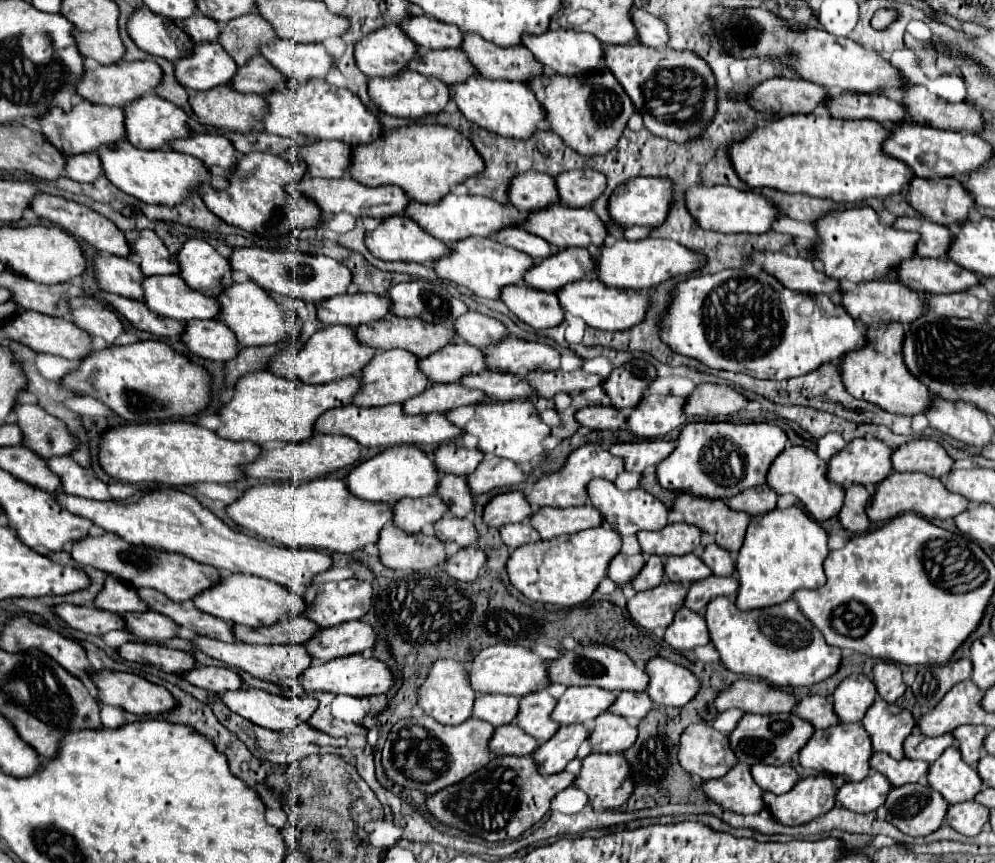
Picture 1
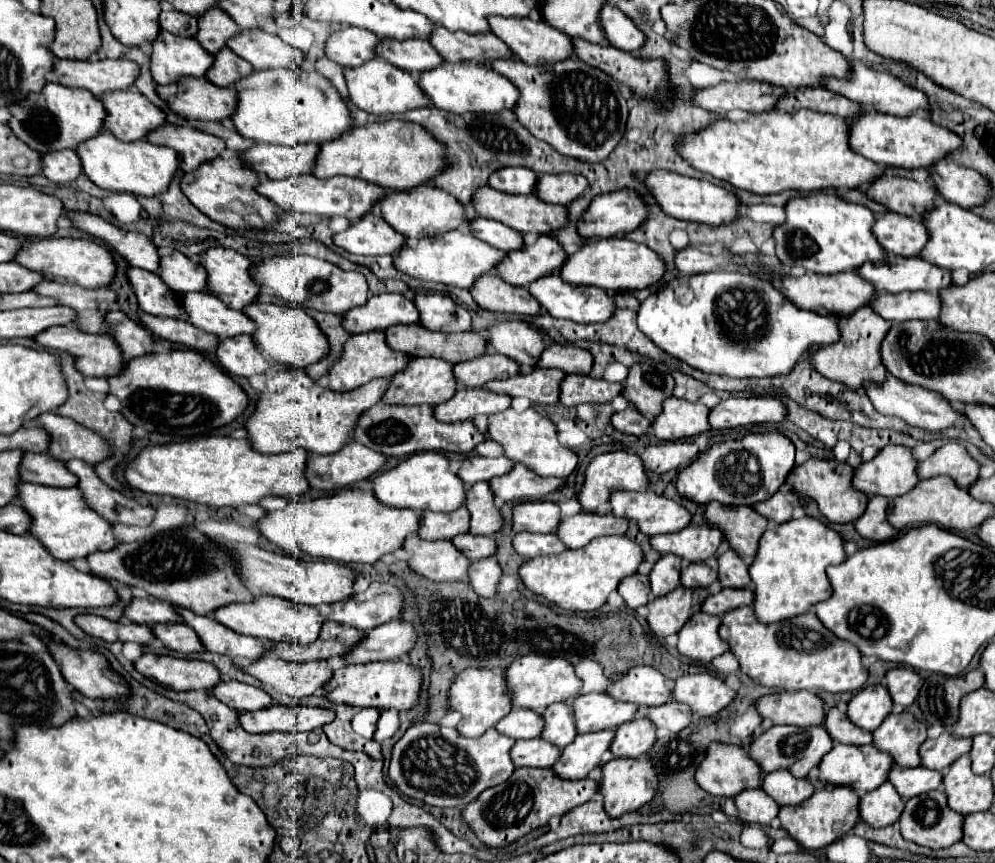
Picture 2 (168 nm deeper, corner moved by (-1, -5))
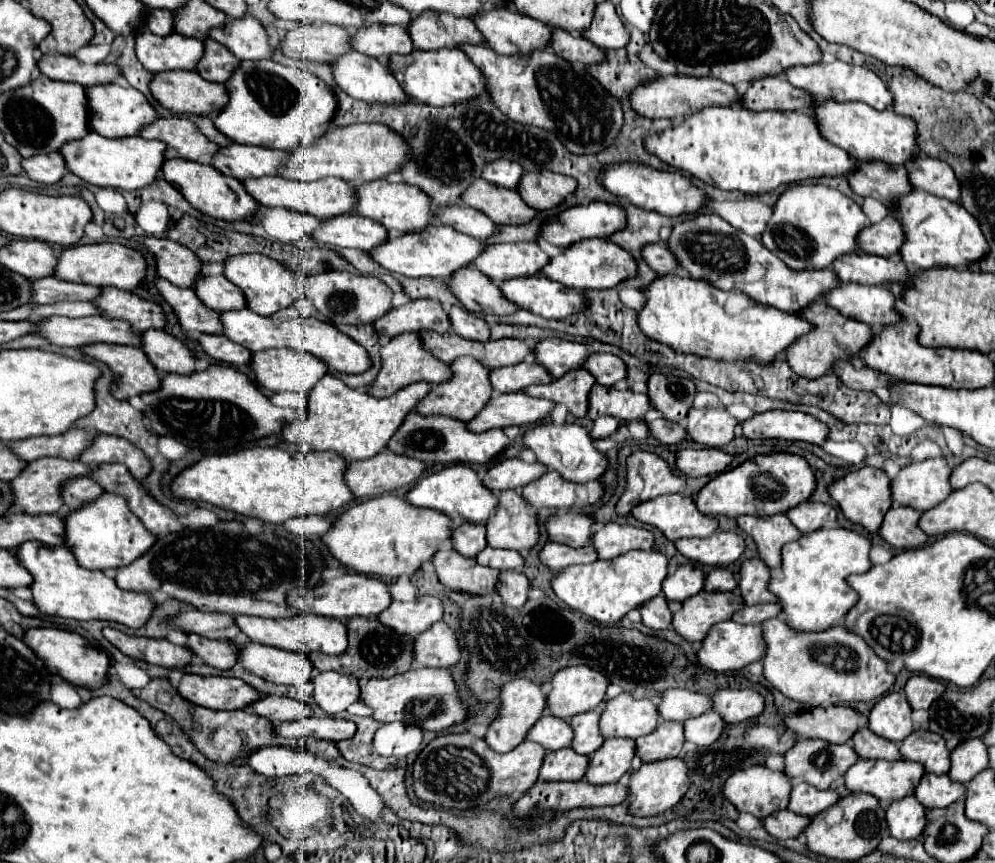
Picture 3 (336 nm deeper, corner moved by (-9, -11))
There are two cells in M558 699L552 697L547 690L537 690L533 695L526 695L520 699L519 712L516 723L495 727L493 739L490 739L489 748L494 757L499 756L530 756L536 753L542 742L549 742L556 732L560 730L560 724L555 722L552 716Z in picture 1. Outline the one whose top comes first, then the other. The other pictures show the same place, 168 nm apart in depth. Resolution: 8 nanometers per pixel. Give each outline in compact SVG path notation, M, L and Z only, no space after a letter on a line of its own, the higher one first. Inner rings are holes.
M545 689L523 696L515 724L538 742L549 742L561 728L552 716L557 702Z
M512 723L502 727L495 727L493 739L489 748L494 757L499 756L530 756L536 753L540 742L526 734L517 724Z

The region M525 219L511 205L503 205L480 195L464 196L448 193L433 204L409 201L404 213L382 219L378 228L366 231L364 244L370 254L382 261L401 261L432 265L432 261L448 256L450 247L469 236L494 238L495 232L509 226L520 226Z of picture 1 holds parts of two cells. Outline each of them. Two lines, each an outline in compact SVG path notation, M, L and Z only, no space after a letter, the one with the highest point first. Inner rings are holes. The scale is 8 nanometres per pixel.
M450 192L442 199L434 201L433 204L409 201L404 213L430 236L447 245L452 245L469 236L493 239L495 232L498 232L499 229L520 226L525 219L525 214L519 212L515 207L511 207L511 205L499 204L496 200L480 195L466 194L461 196Z
M405 213L386 217L378 224L378 228L366 231L364 244L372 256L382 261L401 261L430 266L432 261L448 256L451 247L451 245L443 244L442 241L430 236L420 225L410 220Z

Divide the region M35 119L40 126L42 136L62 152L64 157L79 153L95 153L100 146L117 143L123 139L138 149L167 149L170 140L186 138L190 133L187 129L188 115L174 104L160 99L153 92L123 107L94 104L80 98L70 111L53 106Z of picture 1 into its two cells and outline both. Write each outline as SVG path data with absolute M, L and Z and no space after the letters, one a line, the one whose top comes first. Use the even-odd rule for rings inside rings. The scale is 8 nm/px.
M153 92L141 96L140 99L123 106L124 126L126 130L125 140L137 146L138 149L158 150L167 149L170 140L188 137L190 131L187 129L188 115L182 109L175 107L160 99Z
M81 98L70 111L53 106L35 119L40 126L42 136L46 137L46 140L59 152L62 152L64 157L79 153L95 153L100 146L117 143L126 136L123 107L94 104L94 102Z

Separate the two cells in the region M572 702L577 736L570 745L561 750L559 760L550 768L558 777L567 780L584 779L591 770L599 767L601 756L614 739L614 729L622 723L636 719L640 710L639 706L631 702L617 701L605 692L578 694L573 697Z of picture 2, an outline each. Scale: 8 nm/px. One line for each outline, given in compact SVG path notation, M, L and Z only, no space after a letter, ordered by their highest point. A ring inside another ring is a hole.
M605 692L578 694L572 702L577 734L614 730L622 723L636 719L640 710L639 706L617 701Z
M614 730L577 734L575 740L561 750L559 760L550 769L562 779L584 779L591 770L600 766L601 756L613 739Z

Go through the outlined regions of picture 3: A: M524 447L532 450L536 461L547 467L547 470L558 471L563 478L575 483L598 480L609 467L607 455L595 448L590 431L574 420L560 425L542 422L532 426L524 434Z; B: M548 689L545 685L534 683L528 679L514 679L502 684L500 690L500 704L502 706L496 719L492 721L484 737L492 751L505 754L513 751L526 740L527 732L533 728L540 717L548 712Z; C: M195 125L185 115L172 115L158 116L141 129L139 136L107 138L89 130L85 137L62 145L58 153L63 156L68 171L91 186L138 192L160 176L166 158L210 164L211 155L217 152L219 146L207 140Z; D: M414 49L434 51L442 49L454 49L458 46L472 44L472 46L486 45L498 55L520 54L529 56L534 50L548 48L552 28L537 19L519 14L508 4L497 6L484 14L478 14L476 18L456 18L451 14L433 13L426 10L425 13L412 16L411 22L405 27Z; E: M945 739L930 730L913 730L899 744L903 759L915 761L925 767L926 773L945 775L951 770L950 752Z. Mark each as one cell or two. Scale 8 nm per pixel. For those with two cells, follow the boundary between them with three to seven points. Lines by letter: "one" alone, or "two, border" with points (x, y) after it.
A: one
B: one
C: two, border (139, 136), (161, 141), (165, 145), (163, 154), (166, 157)
D: two, border (472, 18), (471, 22), (482, 35), (485, 44)
E: one

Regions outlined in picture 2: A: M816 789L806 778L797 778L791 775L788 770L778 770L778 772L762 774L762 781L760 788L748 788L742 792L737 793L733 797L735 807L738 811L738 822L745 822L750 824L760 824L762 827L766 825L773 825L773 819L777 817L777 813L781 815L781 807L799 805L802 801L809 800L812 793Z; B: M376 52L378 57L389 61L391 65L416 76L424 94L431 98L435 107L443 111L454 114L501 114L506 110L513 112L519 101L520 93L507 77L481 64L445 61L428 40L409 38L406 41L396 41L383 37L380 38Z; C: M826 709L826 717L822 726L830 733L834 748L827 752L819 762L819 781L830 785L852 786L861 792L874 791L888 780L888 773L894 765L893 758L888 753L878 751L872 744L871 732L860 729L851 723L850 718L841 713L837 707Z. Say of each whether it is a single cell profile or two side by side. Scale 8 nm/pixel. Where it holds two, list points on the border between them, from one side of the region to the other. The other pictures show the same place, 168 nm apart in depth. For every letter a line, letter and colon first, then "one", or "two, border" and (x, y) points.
A: two, border (760, 788), (771, 797), (781, 806)
B: two, border (444, 60), (434, 68), (422, 72), (417, 77)
C: two, border (834, 744), (853, 744), (871, 744)

